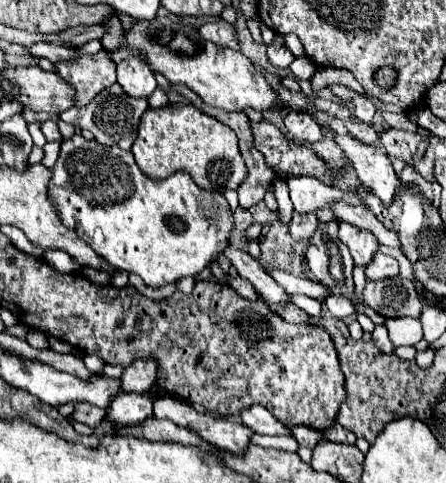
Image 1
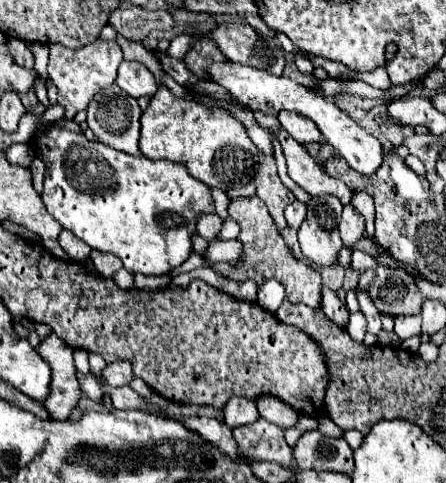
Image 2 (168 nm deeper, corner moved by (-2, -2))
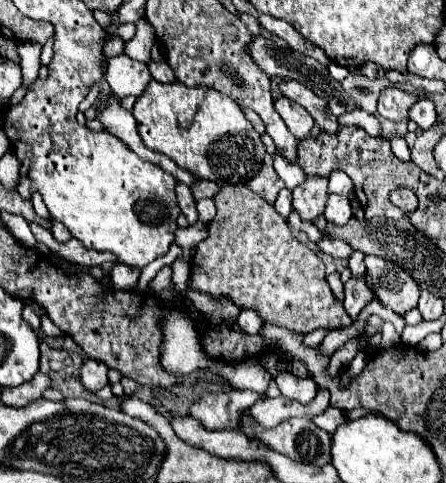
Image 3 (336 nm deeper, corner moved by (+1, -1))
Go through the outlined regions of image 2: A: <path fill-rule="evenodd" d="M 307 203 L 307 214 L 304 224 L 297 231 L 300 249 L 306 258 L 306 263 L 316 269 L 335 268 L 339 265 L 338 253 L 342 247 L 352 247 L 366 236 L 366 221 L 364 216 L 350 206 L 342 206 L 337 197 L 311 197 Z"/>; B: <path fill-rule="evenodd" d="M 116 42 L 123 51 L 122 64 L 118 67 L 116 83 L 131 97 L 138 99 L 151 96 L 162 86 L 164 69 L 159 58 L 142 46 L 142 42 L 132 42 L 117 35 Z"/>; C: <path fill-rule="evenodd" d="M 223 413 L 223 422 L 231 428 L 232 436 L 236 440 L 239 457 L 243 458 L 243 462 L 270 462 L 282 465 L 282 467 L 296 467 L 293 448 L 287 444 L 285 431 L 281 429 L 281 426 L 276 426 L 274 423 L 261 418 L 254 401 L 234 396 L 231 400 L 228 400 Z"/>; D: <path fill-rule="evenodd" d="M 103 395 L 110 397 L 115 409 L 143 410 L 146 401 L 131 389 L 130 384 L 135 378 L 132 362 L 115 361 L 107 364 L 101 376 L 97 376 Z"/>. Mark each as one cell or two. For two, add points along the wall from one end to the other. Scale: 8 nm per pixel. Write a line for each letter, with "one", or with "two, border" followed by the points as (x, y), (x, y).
A: two, border (343, 206), (337, 229), (344, 245)
B: two, border (123, 60), (131, 59), (141, 62), (151, 72), (158, 86)
C: two, border (261, 419), (250, 424), (235, 426), (231, 429)
D: two, border (100, 376), (111, 386), (128, 386)

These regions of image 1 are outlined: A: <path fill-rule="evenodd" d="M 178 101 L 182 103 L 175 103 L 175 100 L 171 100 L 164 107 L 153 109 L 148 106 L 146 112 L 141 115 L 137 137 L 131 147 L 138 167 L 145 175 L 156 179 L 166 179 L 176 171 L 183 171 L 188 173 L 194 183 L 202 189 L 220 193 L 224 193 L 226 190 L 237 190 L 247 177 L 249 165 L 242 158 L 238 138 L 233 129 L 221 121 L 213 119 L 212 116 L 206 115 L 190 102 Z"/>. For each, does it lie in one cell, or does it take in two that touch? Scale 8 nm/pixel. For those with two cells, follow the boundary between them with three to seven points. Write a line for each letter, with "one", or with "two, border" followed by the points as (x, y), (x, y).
A: one

